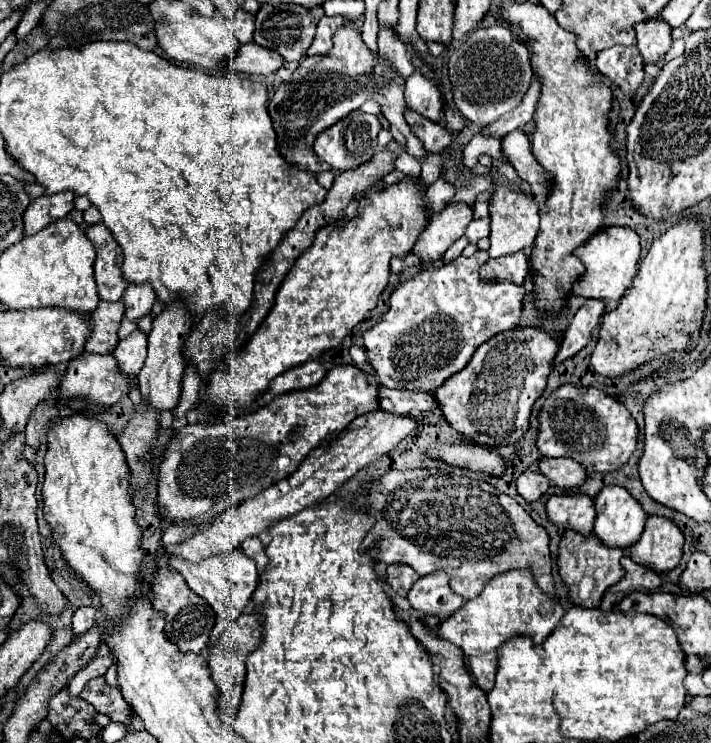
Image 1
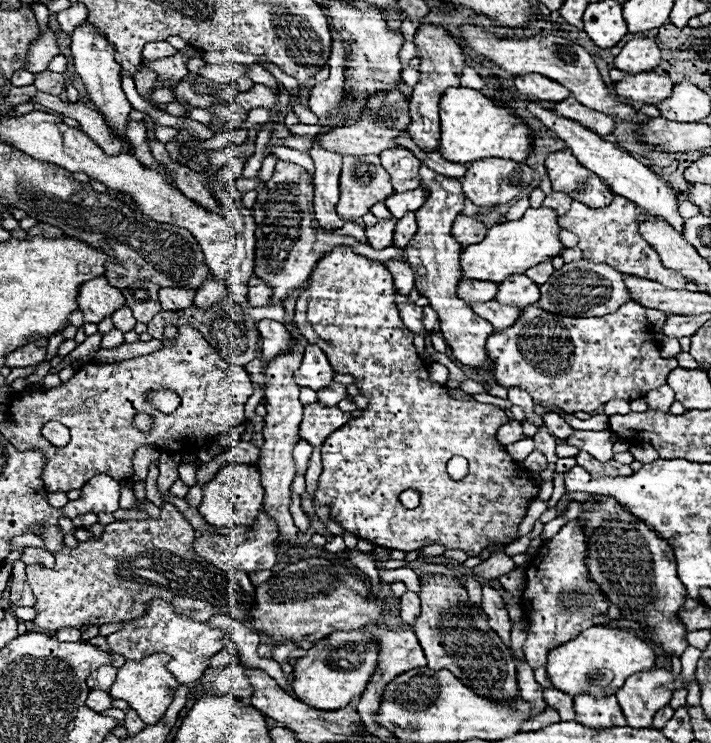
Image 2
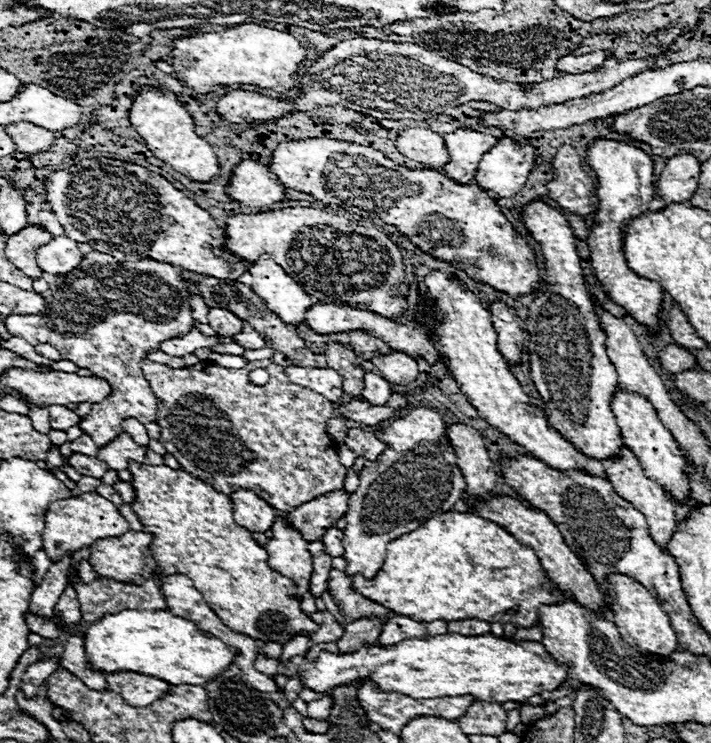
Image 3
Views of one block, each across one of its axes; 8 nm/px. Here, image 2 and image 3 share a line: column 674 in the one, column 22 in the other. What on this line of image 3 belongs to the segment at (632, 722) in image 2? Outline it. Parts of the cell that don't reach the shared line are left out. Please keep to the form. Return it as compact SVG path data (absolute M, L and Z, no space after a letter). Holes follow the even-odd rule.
M42 658L40 662L28 666L28 670L24 672L24 676L22 676L22 680L20 680L20 690L22 690L28 698L36 696L40 684L42 684L52 672L56 672L58 668L60 668L60 658Z

